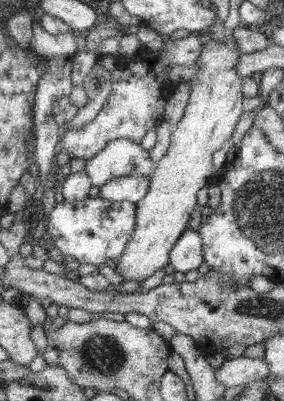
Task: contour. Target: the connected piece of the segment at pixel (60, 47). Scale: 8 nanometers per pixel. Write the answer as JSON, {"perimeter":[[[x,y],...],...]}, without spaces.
{"perimeter":[[[34,22],[34,34],[29,49],[34,50],[42,58],[73,57],[78,52],[76,32],[65,29],[60,33],[51,34],[41,26],[40,22]]]}

